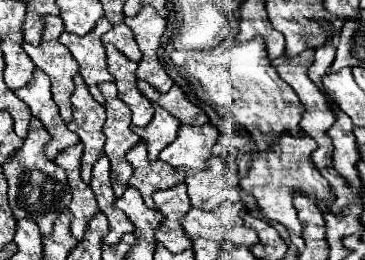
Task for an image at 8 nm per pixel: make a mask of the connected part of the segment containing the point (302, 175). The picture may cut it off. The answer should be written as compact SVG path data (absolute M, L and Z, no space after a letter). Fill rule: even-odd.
M281 134L277 138L277 144L273 144L271 148L265 148L259 154L255 154L255 160L251 164L251 170L249 170L247 178L241 180L241 188L247 194L255 196L261 214L269 222L283 224L295 236L301 236L301 222L299 222L295 206L293 206L293 196L303 194L303 196L307 196L315 202L329 202L331 200L331 188L311 160L311 152L315 148L317 148L317 144L309 136Z

